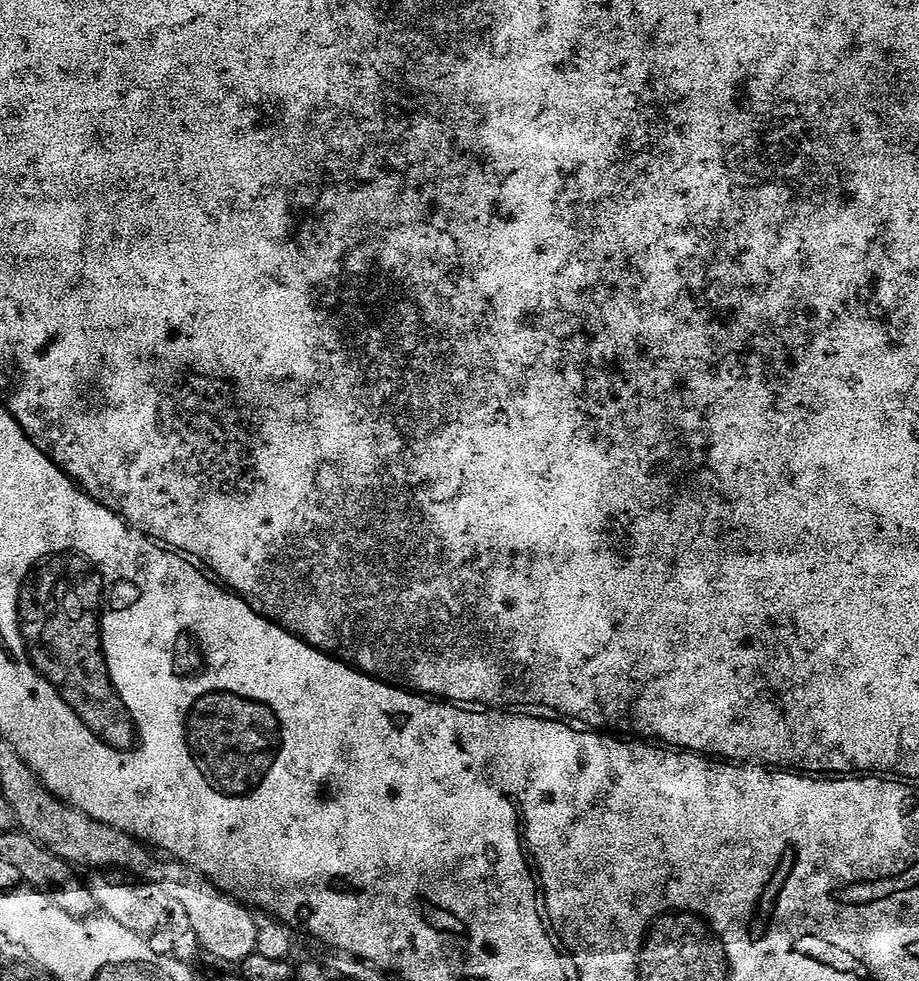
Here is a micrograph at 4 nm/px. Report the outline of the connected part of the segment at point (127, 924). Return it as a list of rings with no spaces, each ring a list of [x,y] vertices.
[[[100,870],[96,876],[90,880],[90,887],[94,894],[96,907],[103,915],[111,918],[118,926],[122,926],[124,931],[133,932],[143,936],[151,944],[153,953],[172,956],[176,960],[192,960],[196,955],[201,955],[202,949],[198,942],[198,934],[194,934],[194,925],[190,922],[190,917],[186,915],[186,910],[182,907],[182,902],[178,898],[173,898],[167,890],[162,890],[162,886],[149,884],[147,882],[135,882],[136,884],[112,884],[113,873],[108,870]]]

